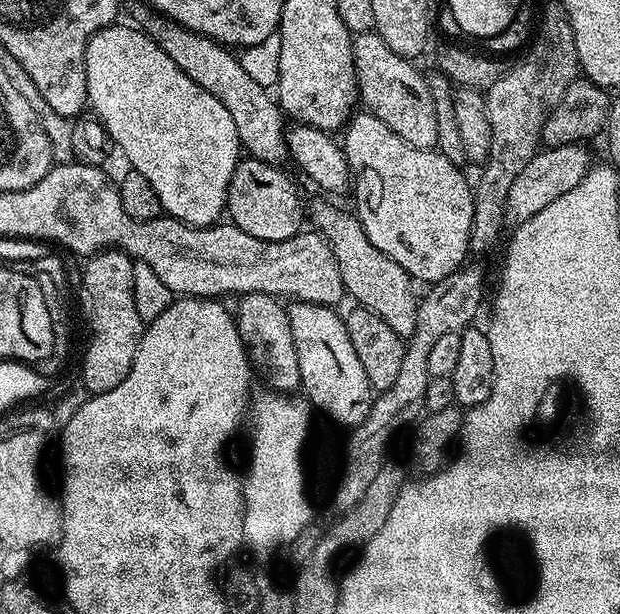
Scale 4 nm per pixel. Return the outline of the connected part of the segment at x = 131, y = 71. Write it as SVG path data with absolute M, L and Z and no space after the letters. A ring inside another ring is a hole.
M112 24L103 30L98 30L87 41L85 80L87 81L87 101L90 109L95 109L94 117L106 130L108 139L114 144L116 142L120 152L127 157L126 165L132 170L141 172L141 176L145 176L145 180L149 180L149 184L153 184L153 192L157 192L157 200L161 200L163 214L166 217L180 218L181 221L200 228L214 226L222 219L219 217L224 217L227 208L227 189L235 167L241 161L241 147L237 136L237 127L233 125L233 116L229 116L229 108L225 108L225 104L221 104L221 100L217 100L217 96L213 96L213 92L205 92L205 88L201 88L201 84L189 80L189 76L185 76L185 72L181 72L181 68L177 68L177 64L173 64L173 60L169 60L165 51L148 34L143 33L142 29L136 28L134 25L131 25L132 27L119 25Z

